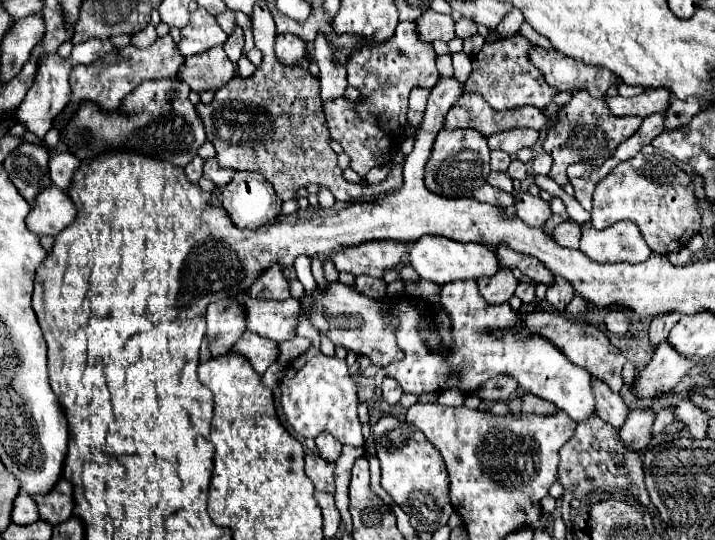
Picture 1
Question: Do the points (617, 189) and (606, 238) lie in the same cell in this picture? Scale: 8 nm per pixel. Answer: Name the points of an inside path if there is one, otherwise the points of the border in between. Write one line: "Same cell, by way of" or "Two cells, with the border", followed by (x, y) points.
Two cells, with the border (590, 225), (595, 229), (601, 230), (619, 221), (632, 221), (639, 228), (645, 243), (652, 249), (652, 252)

